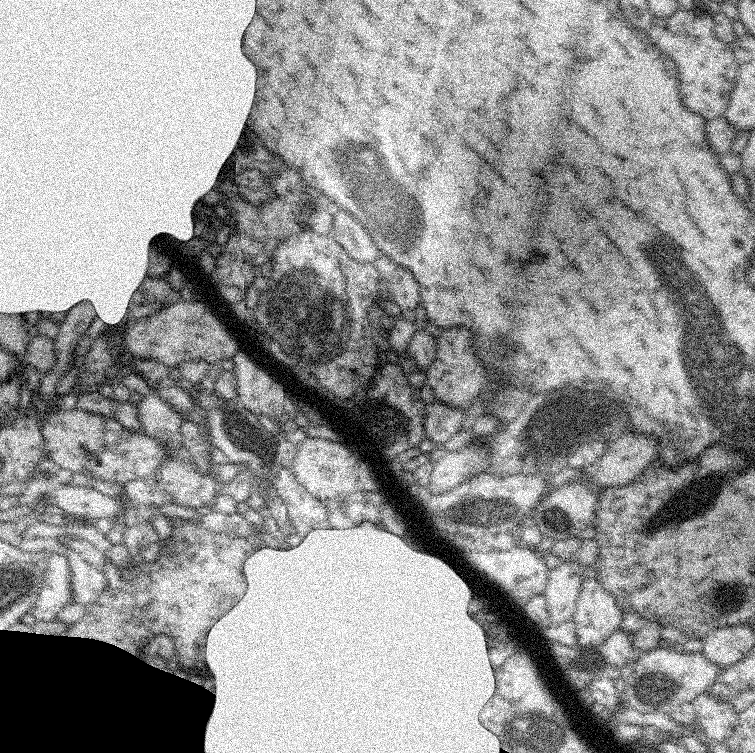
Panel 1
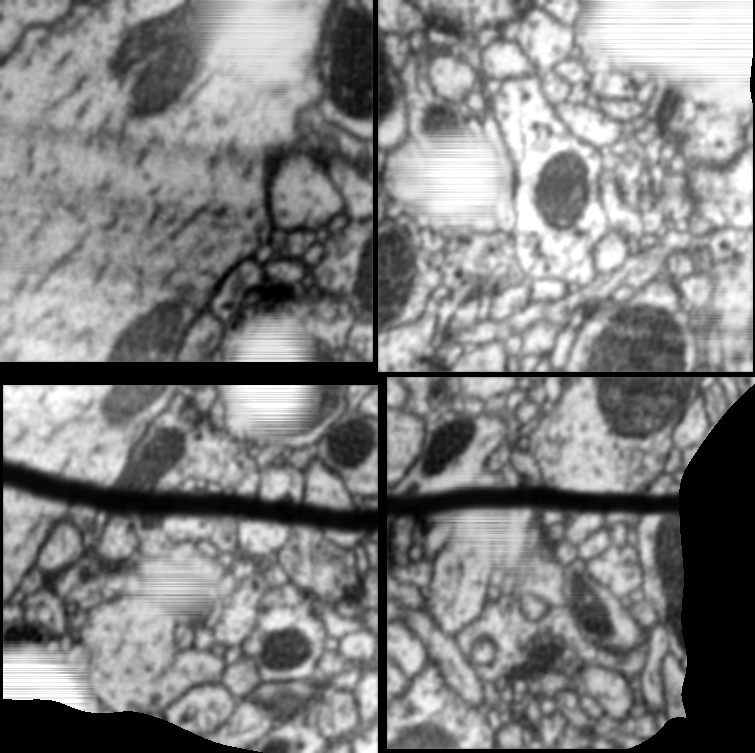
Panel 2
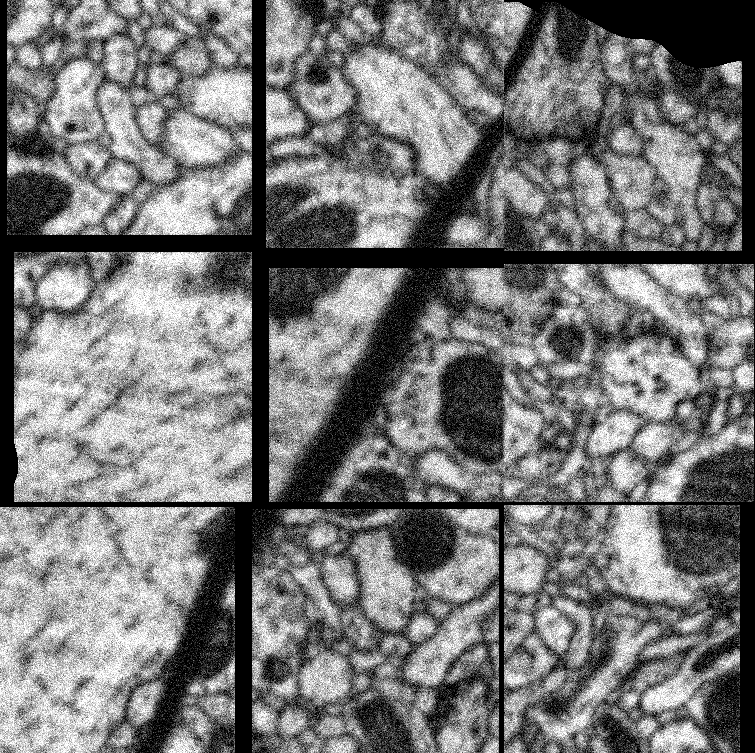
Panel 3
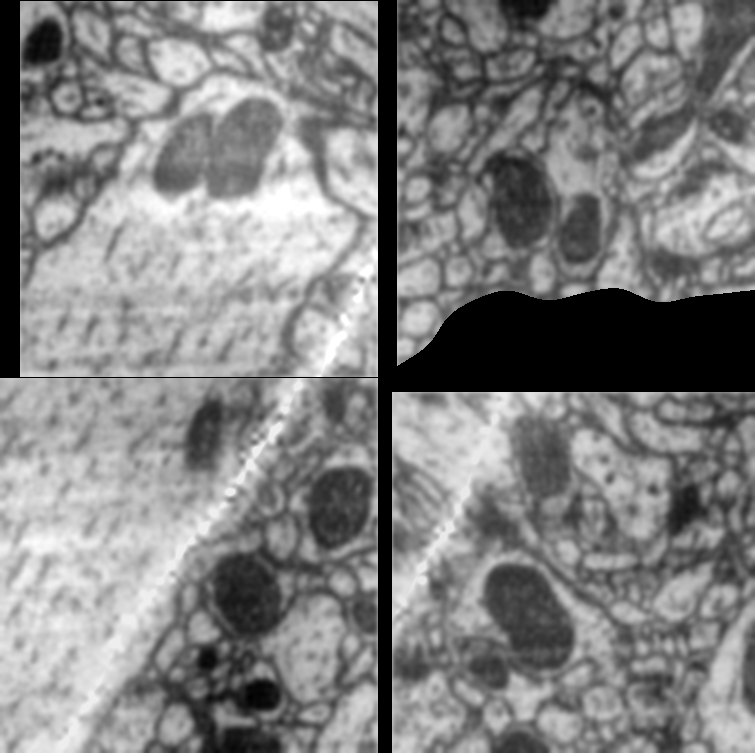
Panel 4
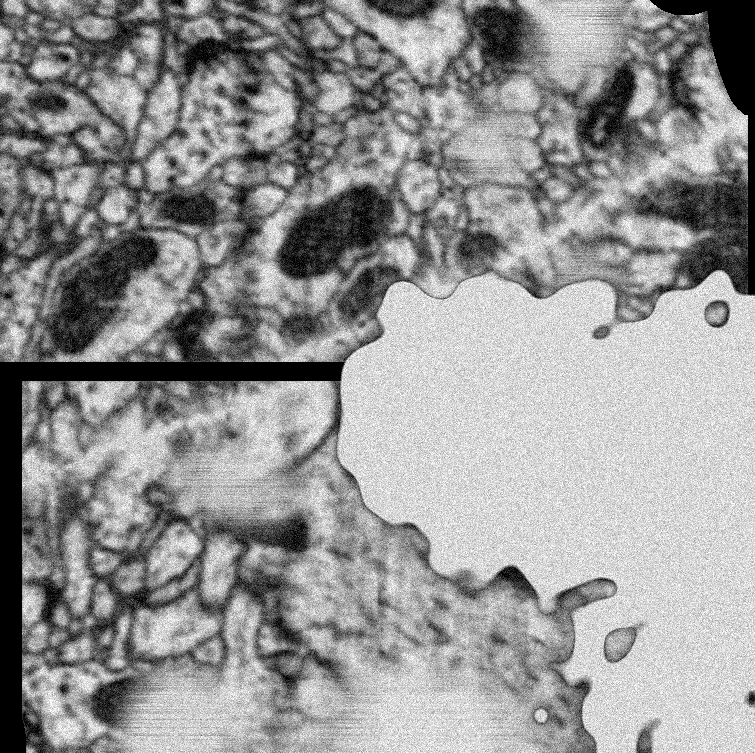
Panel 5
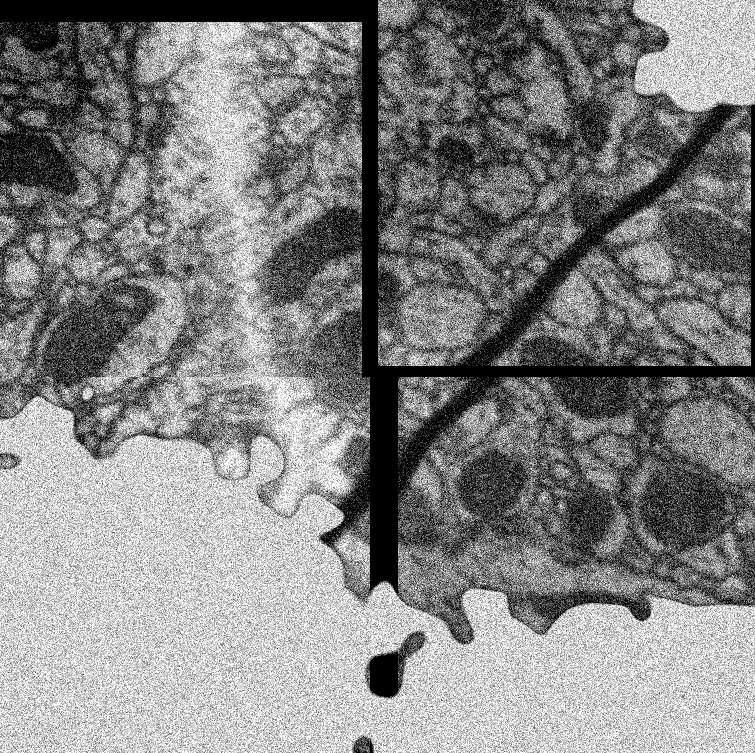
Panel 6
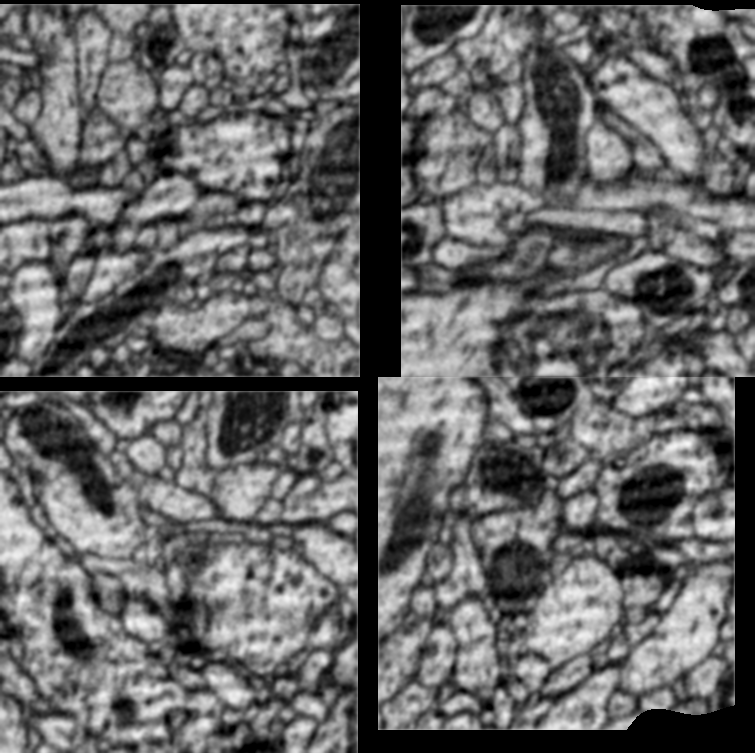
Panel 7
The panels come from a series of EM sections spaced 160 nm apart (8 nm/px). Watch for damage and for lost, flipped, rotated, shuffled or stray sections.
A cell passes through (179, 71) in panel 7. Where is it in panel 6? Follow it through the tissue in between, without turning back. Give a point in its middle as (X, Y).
(507, 135)

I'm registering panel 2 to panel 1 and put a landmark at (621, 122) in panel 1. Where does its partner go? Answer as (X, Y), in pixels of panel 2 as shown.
(77, 76)

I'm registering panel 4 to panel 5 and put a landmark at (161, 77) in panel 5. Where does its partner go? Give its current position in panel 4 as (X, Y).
(673, 426)

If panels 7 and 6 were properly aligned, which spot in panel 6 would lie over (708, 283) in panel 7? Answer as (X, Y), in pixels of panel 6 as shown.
(341, 430)

